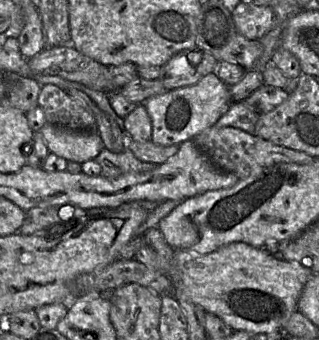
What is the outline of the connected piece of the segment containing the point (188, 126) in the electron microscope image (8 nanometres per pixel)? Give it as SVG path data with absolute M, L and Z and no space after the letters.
M212 72L203 76L193 85L167 90L149 98L145 102L145 106L152 122L150 140L162 146L180 145L215 125L234 102L229 87L216 73Z

